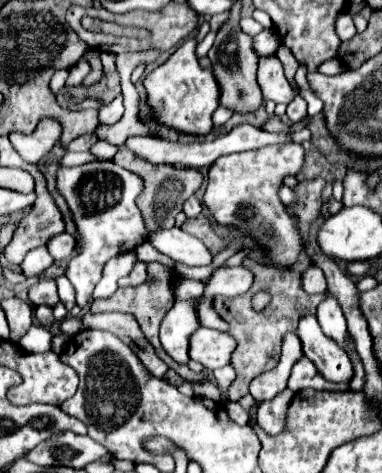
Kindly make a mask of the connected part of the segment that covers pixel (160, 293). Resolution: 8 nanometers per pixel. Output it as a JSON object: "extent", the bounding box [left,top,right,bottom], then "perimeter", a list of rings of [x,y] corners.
{"extent":[90,268,206,380],"perimeter":[[[166,268],[164,274],[160,276],[160,280],[158,280],[156,284],[152,284],[152,286],[148,286],[148,284],[140,284],[140,286],[136,286],[136,288],[118,288],[116,294],[112,294],[110,298],[94,300],[92,306],[90,306],[90,312],[124,312],[124,314],[132,314],[132,316],[136,316],[136,320],[138,320],[138,324],[140,324],[140,328],[142,328],[146,340],[154,346],[156,354],[158,354],[170,368],[174,368],[176,372],[180,372],[180,376],[184,376],[184,378],[202,380],[202,378],[206,378],[204,374],[194,374],[194,372],[192,372],[190,368],[186,368],[186,366],[180,368],[180,366],[178,366],[178,364],[164,352],[164,348],[160,346],[160,340],[158,340],[158,328],[160,328],[160,322],[164,320],[164,316],[168,314],[168,310],[174,306],[174,294],[172,294],[172,286],[170,286],[170,282],[172,282],[172,272]]]}

